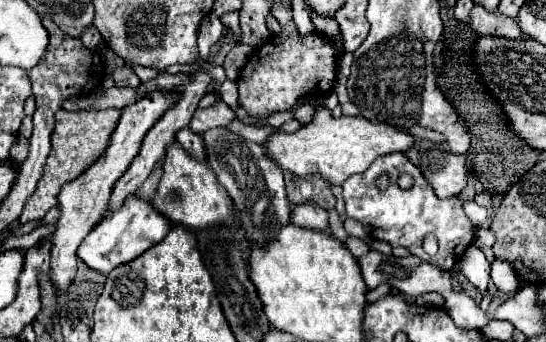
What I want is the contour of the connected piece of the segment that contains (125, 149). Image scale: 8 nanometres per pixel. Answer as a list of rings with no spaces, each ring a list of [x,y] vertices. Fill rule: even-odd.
[[[158,91],[158,93],[150,93],[146,97],[142,97],[140,101],[136,101],[134,105],[128,105],[122,109],[120,113],[120,121],[114,129],[114,133],[110,135],[110,143],[106,147],[106,151],[94,161],[94,165],[90,165],[78,179],[66,183],[60,189],[60,209],[62,209],[62,217],[56,225],[56,231],[52,235],[52,283],[58,289],[68,289],[70,281],[76,275],[76,249],[82,243],[82,239],[90,233],[90,229],[98,223],[98,219],[102,217],[110,191],[114,187],[114,183],[122,177],[122,173],[128,169],[128,165],[132,163],[132,159],[138,155],[140,145],[144,135],[152,129],[152,125],[156,125],[158,117],[162,117],[168,109],[172,109],[178,103],[178,91]]]

